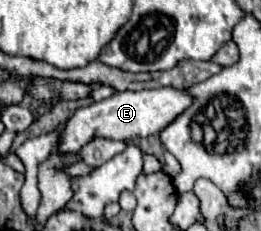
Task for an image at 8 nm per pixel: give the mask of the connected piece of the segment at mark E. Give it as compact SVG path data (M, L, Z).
M152 88L138 92L116 92L114 96L102 102L94 102L86 108L76 110L76 114L66 122L64 138L58 144L58 148L60 152L72 154L72 152L80 152L80 148L94 136L130 142L136 140L138 136L146 138L152 134L160 134L162 128L166 128L166 124L172 124L186 108L190 108L192 102L194 98L186 88Z

